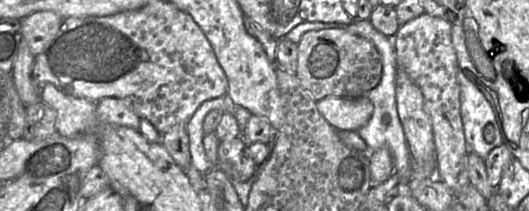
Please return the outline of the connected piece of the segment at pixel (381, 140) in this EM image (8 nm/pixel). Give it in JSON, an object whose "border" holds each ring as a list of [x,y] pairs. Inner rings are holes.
{"border":[[[354,19],[350,24],[324,23],[324,22],[304,22],[295,26],[285,35],[285,39],[298,44],[304,33],[322,29],[344,29],[352,34],[363,37],[371,41],[377,48],[382,59],[382,77],[376,87],[367,92],[366,97],[373,102],[374,110],[368,123],[361,127],[357,133],[366,143],[369,153],[381,148],[388,148],[394,161],[394,172],[402,182],[403,190],[406,189],[411,178],[413,167],[412,157],[409,152],[408,143],[404,135],[402,123],[398,116],[396,103],[396,72],[397,64],[393,41],[373,27],[369,19]]]}

